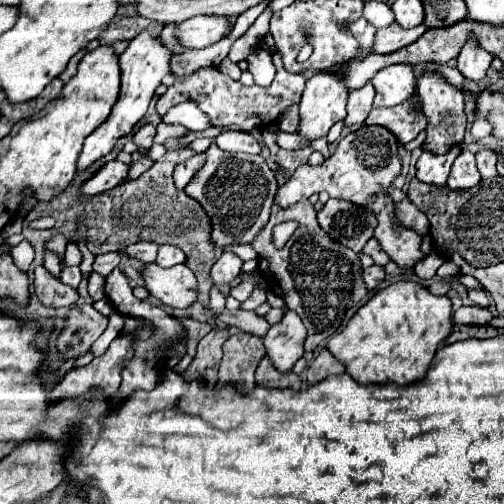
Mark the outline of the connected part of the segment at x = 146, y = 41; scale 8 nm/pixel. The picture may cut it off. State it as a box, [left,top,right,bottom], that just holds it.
[77,32,171,172]

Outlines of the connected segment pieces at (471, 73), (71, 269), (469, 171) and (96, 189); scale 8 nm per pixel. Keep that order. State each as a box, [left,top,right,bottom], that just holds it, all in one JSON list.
[[457,42,493,82],[61,266,81,288],[447,150,481,190],[81,160,129,194]]

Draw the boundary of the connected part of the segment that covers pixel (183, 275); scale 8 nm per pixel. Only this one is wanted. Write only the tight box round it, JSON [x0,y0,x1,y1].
[143,262,197,308]

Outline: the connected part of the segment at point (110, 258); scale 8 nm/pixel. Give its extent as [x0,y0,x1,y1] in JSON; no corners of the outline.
[93,252,121,278]

